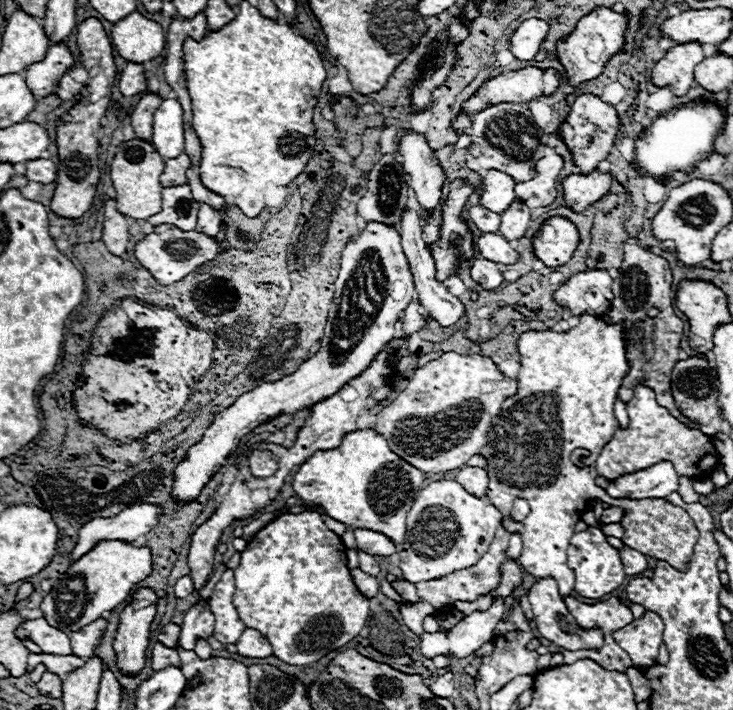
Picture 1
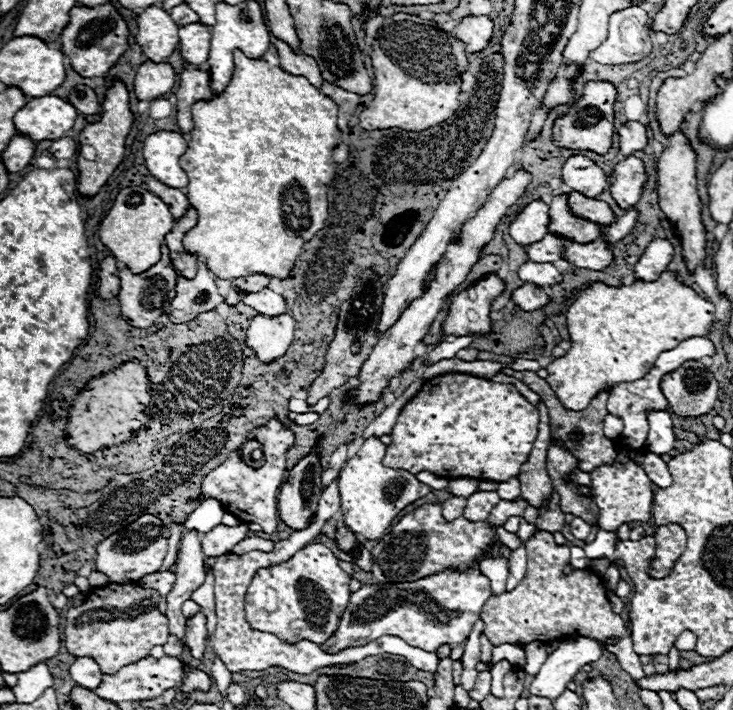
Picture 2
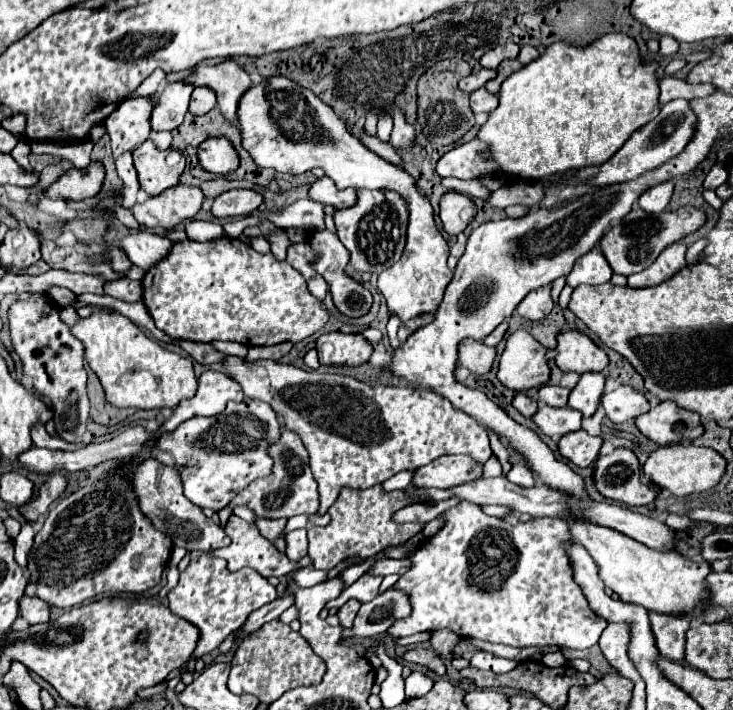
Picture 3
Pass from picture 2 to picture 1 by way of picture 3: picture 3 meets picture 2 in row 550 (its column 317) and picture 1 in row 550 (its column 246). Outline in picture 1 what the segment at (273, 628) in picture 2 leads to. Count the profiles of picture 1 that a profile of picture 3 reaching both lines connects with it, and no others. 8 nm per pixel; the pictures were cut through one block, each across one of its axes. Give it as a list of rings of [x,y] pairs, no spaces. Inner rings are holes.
[[[286,514],[262,528],[242,552],[240,566],[234,570],[234,606],[248,628],[258,630],[272,644],[274,656],[286,664],[304,666],[320,660],[328,652],[350,642],[364,628],[368,618],[368,598],[358,592],[346,564],[346,546],[338,534],[326,528],[320,514]]]

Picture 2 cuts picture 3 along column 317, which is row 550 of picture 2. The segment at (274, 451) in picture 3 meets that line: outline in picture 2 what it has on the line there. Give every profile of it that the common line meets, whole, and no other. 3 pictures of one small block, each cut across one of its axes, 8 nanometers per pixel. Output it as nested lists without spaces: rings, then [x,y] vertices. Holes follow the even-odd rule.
[[[494,544],[486,550],[476,564],[468,570],[442,570],[414,582],[386,582],[386,584],[362,584],[352,592],[350,604],[342,616],[338,632],[324,644],[328,652],[336,652],[348,646],[362,646],[378,636],[398,636],[414,648],[436,652],[442,644],[460,644],[480,618],[480,610],[490,598],[490,580],[480,572],[478,564],[486,558],[506,558],[512,552],[504,544]]]

